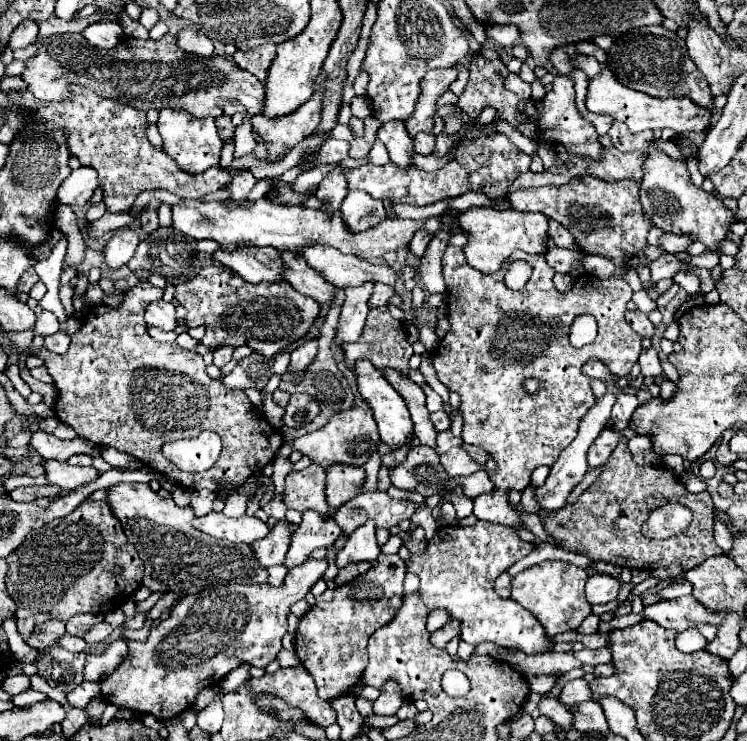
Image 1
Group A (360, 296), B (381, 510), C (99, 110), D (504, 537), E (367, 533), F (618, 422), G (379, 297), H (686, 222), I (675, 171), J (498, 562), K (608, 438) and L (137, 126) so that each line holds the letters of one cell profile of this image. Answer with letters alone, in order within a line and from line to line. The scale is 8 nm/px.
A
B
C L
D J
E
F
G
H I
K

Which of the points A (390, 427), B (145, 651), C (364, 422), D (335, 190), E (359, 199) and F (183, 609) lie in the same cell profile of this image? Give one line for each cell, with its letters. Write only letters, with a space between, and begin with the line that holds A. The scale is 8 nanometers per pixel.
A
B F
C
D
E

